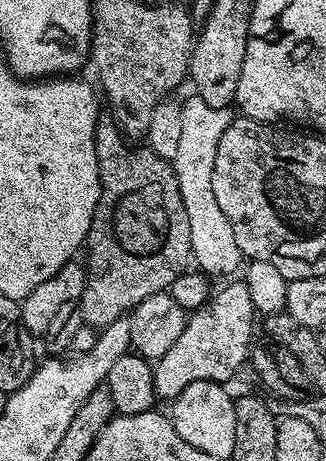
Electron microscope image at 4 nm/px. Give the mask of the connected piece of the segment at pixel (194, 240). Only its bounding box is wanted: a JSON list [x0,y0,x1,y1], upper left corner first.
[174,97,242,277]

